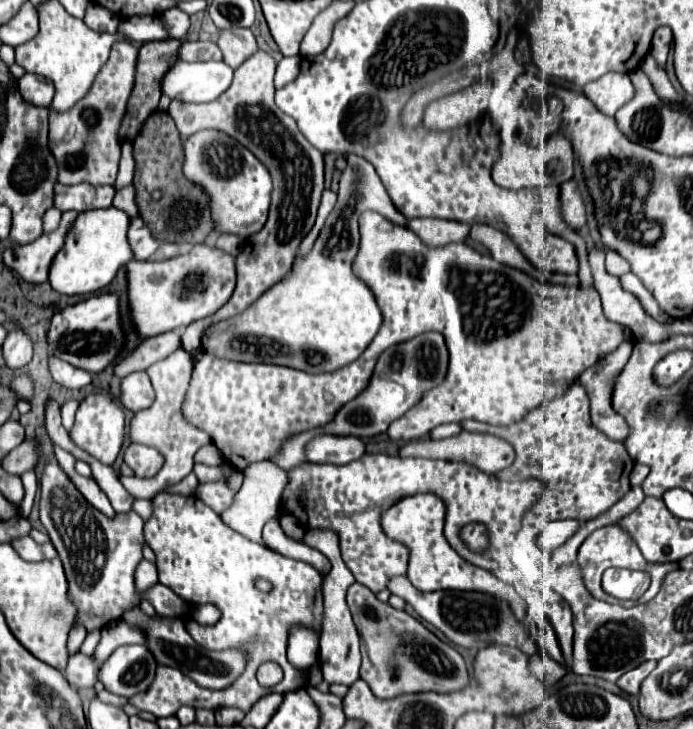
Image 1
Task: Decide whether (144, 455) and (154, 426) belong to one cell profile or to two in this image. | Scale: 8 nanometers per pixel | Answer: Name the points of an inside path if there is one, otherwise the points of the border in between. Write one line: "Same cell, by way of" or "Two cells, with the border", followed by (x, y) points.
Two cells, with the border (132, 443), (152, 446), (165, 457), (165, 463), (157, 474)

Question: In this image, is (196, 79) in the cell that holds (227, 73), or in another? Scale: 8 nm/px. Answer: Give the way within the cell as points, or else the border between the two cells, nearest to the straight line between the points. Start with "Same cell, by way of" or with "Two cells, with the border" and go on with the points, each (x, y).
Same cell, by way of (211, 68)

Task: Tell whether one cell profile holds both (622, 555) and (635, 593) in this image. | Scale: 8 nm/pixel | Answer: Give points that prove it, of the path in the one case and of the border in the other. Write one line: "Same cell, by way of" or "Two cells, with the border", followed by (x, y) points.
Two cells, with the border (606, 592), (613, 598), (618, 598), (622, 601), (637, 601), (649, 589), (650, 576), (647, 573), (634, 570), (608, 569), (603, 574), (602, 577)

